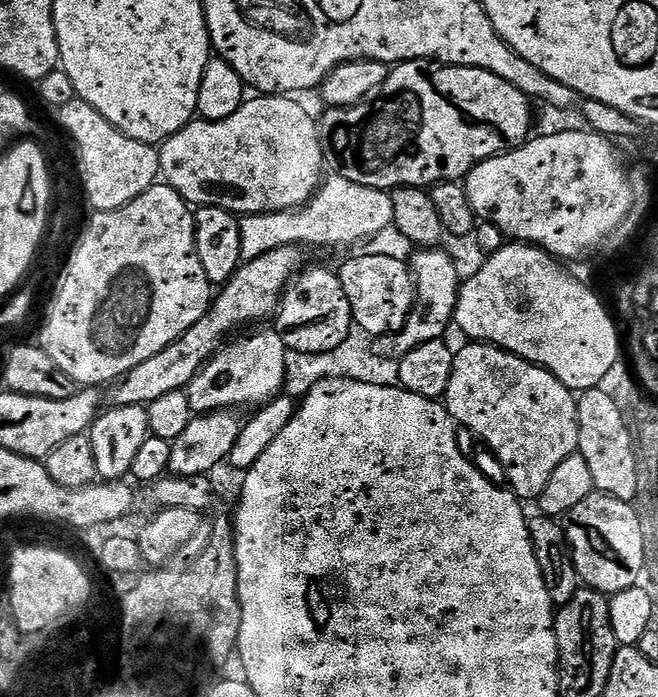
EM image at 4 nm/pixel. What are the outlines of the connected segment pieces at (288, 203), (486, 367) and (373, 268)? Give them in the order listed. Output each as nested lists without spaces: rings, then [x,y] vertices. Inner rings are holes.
[[[256,94],[225,120],[193,119],[159,145],[160,176],[192,206],[218,206],[240,216],[291,212],[311,201],[326,172],[317,121],[288,94]]]
[[[470,342],[460,354],[454,357],[452,373],[448,388],[442,397],[449,416],[461,429],[469,428],[480,440],[488,443],[488,448],[500,459],[504,472],[508,475],[507,487],[515,492],[521,501],[539,500],[542,490],[546,490],[546,482],[550,482],[550,474],[566,458],[577,455],[578,442],[578,410],[577,397],[571,388],[567,388],[554,374],[531,364],[513,352],[505,352],[494,344]]]
[[[356,256],[353,260],[345,262],[338,268],[338,275],[342,282],[342,290],[346,290],[346,298],[350,298],[350,310],[357,329],[369,332],[372,338],[391,336],[404,329],[408,315],[415,308],[416,281],[412,279],[412,270],[407,263],[404,264],[396,256]]]

